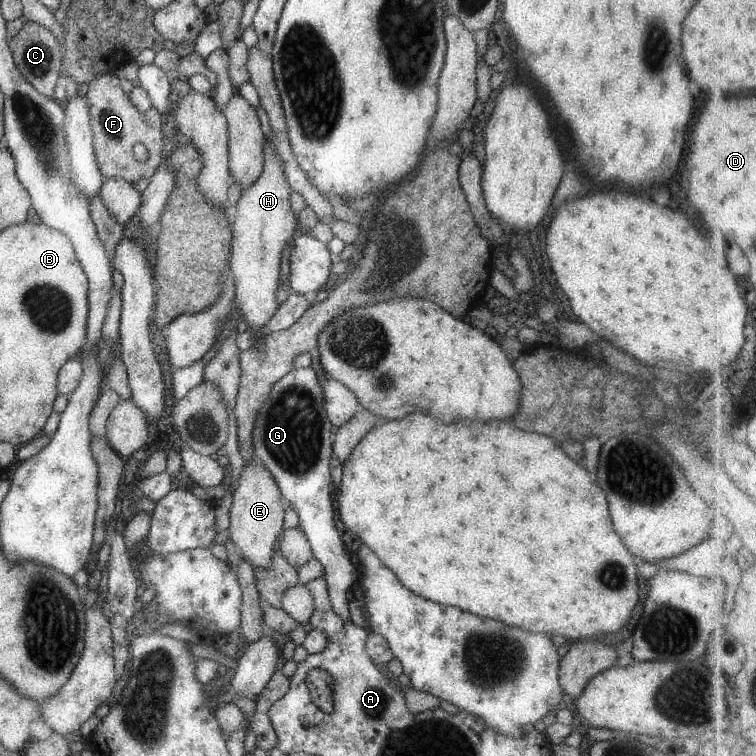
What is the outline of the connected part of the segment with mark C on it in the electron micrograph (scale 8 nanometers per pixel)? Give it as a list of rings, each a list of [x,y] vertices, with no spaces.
[[[24,21],[22,28],[11,37],[8,47],[15,66],[23,75],[23,78],[39,94],[51,99],[53,88],[62,82],[57,74],[59,73],[61,58],[63,58],[65,50],[57,43],[49,28],[43,28],[37,22]]]

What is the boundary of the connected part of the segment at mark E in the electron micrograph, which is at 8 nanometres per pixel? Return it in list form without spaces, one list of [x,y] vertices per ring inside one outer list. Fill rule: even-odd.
[[[254,460],[245,461],[235,490],[231,492],[229,510],[229,540],[239,549],[243,560],[252,567],[269,568],[273,560],[273,544],[283,523],[283,498],[270,472]]]

